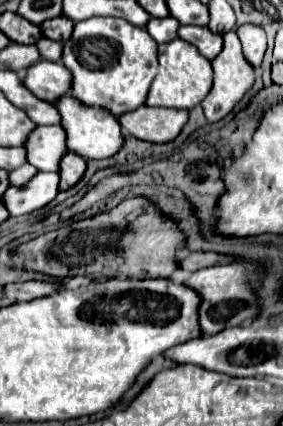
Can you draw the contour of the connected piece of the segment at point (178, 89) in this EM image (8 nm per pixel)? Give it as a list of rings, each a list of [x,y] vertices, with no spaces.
[[[174,39],[166,45],[158,45],[158,75],[150,85],[146,105],[150,107],[170,107],[170,109],[192,109],[196,107],[202,97],[210,91],[212,77],[210,77],[210,61],[194,49],[194,45]]]

